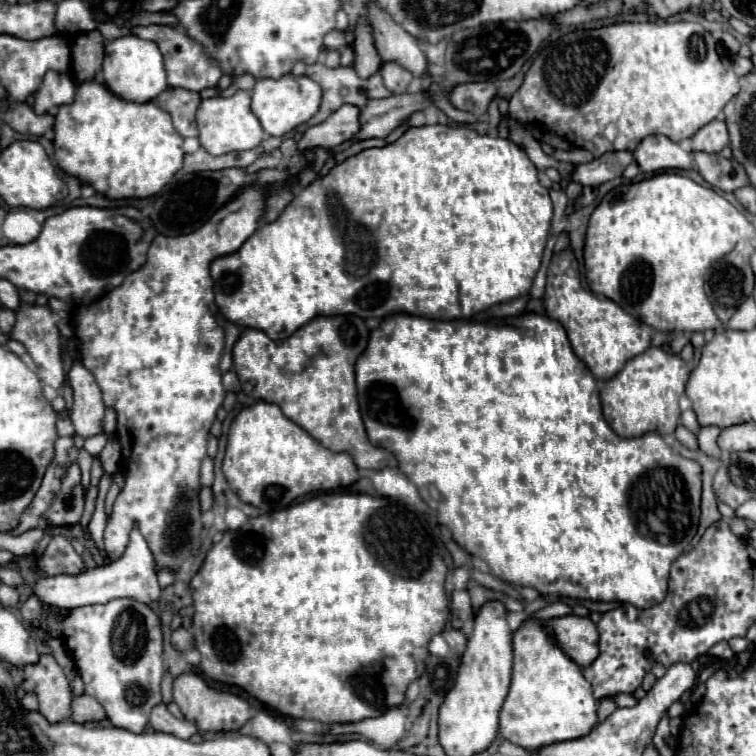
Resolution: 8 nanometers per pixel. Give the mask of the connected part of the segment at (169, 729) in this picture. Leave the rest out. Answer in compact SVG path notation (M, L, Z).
M157 704L151 712L151 720L149 724L153 726L155 732L165 732L165 734L173 734L179 738L179 730L183 730L183 720L177 720L165 704Z

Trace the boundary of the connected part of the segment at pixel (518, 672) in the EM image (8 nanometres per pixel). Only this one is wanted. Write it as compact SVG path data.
M525 620L521 628L513 634L513 678L501 712L503 712L501 736L525 748L527 752L535 752L555 742L583 738L583 734L589 734L597 724L597 700L593 698L591 684L583 678L581 668L575 662L571 662L561 652L561 648L545 634L543 624L539 620Z

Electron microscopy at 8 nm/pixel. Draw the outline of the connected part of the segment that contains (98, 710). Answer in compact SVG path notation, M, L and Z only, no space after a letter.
M73 696L73 706L71 706L71 718L75 722L93 722L93 720L103 720L105 710L103 706L91 698L91 696Z

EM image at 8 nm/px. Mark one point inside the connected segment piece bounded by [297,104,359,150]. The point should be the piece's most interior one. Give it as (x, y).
(341, 125)

